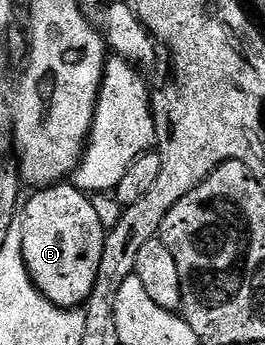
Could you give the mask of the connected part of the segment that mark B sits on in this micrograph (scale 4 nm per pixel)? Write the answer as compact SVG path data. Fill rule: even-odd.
M73 183L55 184L33 195L30 201L25 201L20 212L24 230L22 253L28 274L44 298L57 308L81 309L92 294L92 286L96 286L108 229L100 226L91 197L75 188Z

